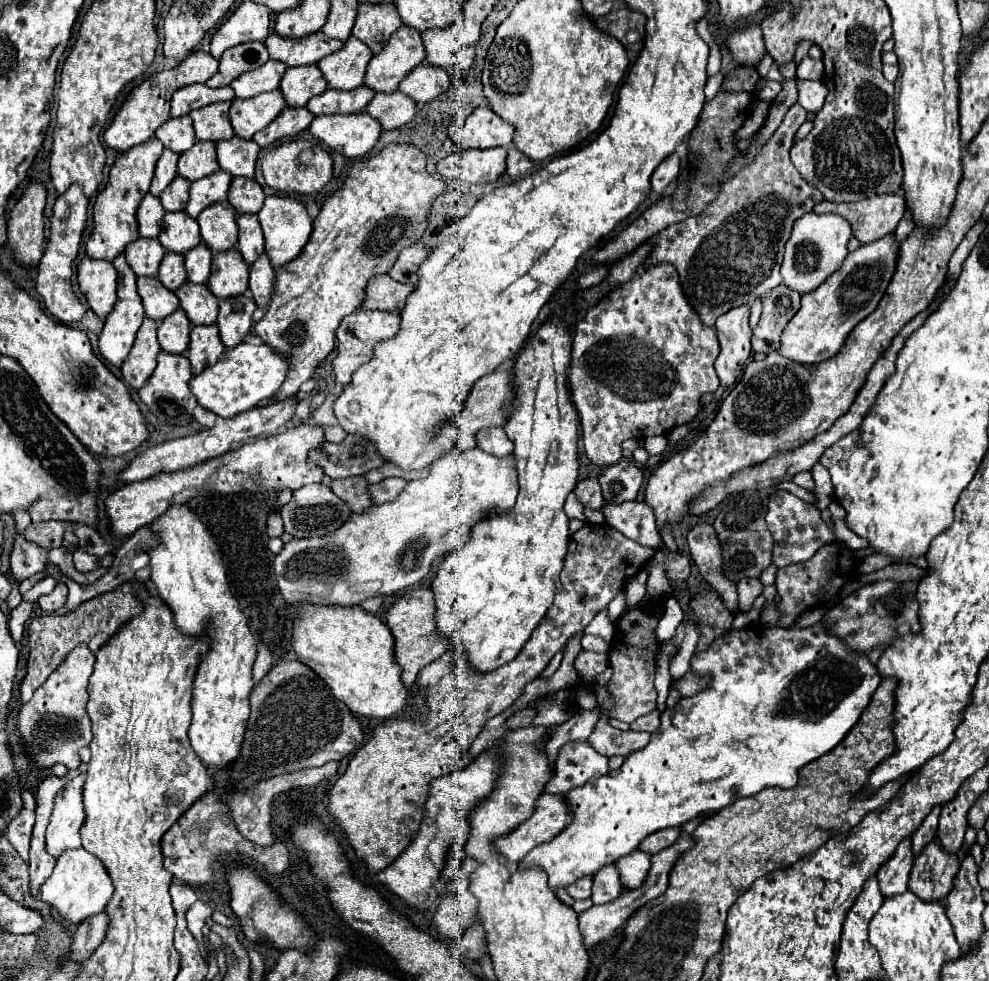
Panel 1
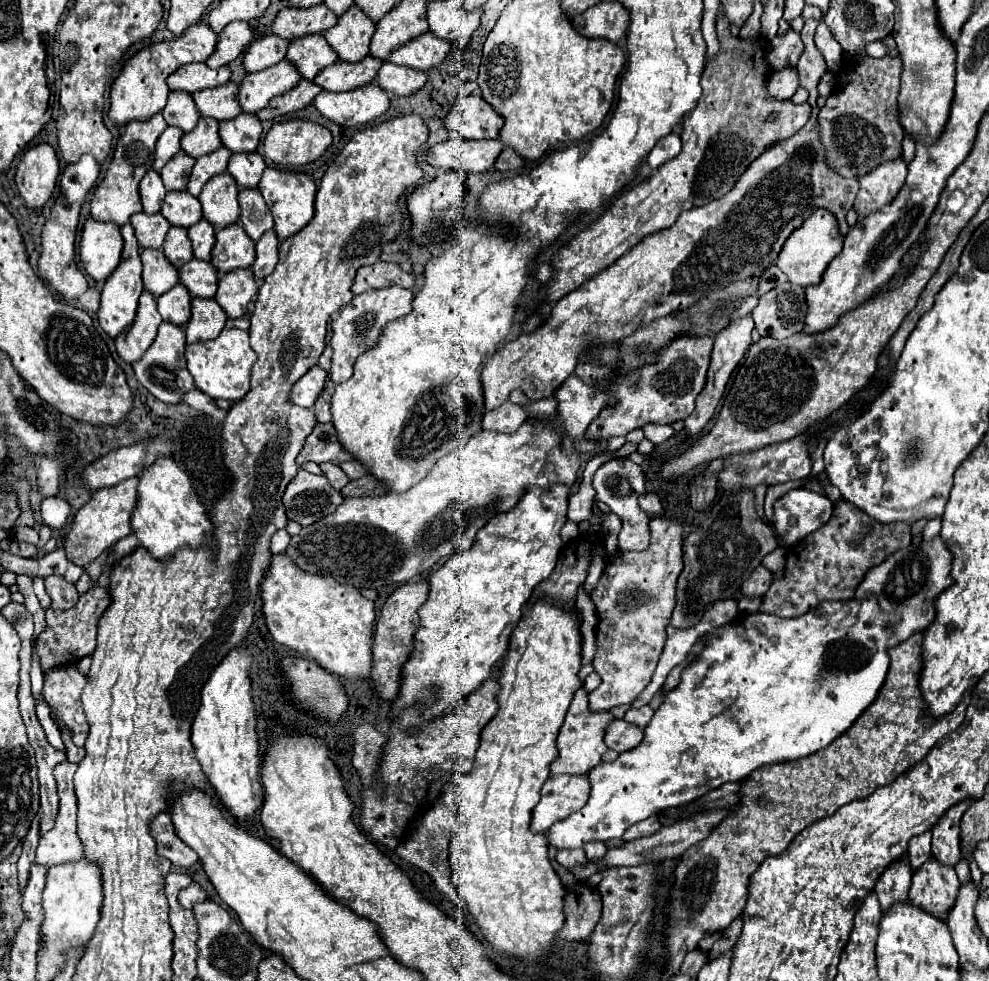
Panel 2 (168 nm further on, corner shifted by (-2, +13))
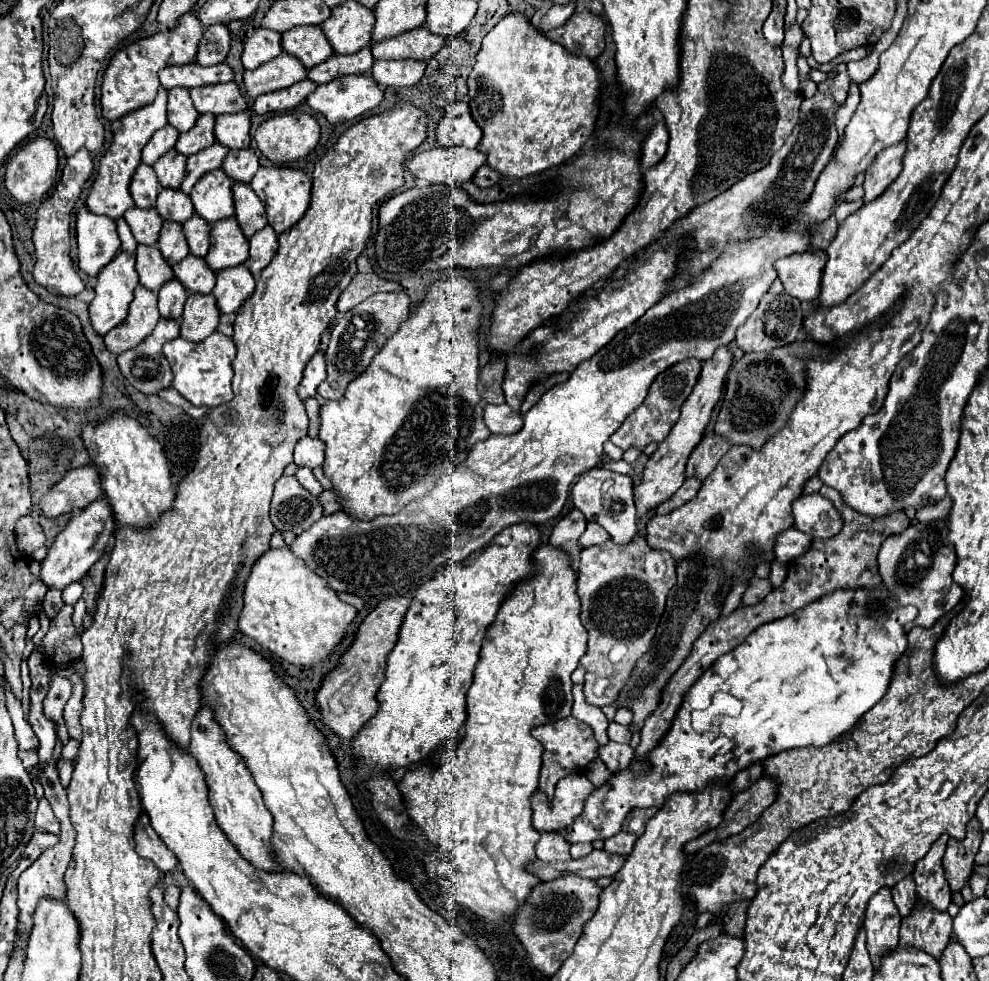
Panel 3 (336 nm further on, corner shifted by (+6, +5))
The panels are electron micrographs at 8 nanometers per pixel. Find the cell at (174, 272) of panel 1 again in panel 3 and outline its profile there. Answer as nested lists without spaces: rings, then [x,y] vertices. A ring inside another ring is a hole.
[[[167,220],[161,228],[161,234],[159,234],[159,242],[157,242],[163,258],[173,266],[177,264],[179,260],[183,260],[187,254],[189,254],[189,246],[187,246],[187,240],[185,240],[185,234],[183,234],[183,226],[181,224],[175,224],[171,220]]]

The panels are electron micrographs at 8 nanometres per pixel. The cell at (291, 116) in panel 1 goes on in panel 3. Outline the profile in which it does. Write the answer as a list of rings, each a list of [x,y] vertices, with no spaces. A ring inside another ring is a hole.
[[[307,78],[303,82],[297,82],[289,88],[277,90],[277,92],[267,92],[257,96],[255,100],[255,112],[257,114],[267,114],[267,112],[285,112],[285,110],[293,110],[299,102],[303,102],[317,86]]]

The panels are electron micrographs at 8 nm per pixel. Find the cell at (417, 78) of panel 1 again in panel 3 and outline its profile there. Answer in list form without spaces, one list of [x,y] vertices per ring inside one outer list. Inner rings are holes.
[[[419,26],[399,36],[371,42],[371,50],[373,50],[373,56],[379,60],[381,58],[385,60],[399,60],[399,58],[429,60],[433,54],[441,50],[443,44],[445,44],[443,36],[429,32],[425,26]]]

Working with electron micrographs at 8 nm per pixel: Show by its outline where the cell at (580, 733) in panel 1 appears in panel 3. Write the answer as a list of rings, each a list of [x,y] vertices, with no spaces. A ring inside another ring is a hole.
[[[637,534],[625,546],[607,540],[581,552],[577,594],[581,598],[581,622],[589,632],[587,652],[581,658],[581,666],[587,670],[583,692],[593,706],[601,708],[617,700],[631,668],[651,646],[667,594],[675,586],[675,560],[671,556],[665,556],[667,570],[661,580],[645,576],[643,562],[649,550],[647,540]]]

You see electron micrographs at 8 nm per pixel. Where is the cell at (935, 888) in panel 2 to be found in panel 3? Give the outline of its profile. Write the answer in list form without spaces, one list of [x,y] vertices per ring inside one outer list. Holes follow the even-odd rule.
[[[915,904],[911,916],[901,922],[899,948],[917,948],[939,960],[951,938],[953,928],[947,912],[935,912],[933,908]]]

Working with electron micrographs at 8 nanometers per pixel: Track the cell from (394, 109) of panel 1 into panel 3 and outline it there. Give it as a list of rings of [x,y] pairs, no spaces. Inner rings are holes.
[[[375,60],[371,68],[373,80],[381,88],[399,88],[399,86],[413,86],[423,78],[425,62],[421,60]]]

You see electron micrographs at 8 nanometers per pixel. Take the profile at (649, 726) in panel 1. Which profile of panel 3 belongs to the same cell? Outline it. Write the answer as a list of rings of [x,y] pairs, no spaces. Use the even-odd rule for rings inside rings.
[[[615,722],[609,724],[607,736],[609,736],[609,740],[613,740],[613,742],[623,742],[623,744],[627,744],[627,742],[631,740],[629,726],[621,726],[621,724],[615,724]]]

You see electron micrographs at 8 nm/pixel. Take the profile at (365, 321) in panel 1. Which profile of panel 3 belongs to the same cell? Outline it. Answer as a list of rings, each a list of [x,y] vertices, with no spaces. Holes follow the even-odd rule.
[[[391,292],[391,294],[375,294],[357,304],[353,310],[339,316],[337,326],[331,332],[331,342],[325,350],[327,358],[327,378],[319,384],[317,392],[325,400],[339,400],[343,398],[347,384],[355,380],[359,374],[367,370],[373,356],[385,346],[385,342],[399,330],[401,322],[409,316],[411,298],[405,292]]]

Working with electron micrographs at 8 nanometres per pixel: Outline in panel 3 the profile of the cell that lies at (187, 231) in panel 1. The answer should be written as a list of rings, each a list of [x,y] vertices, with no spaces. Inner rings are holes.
[[[163,188],[157,196],[157,206],[155,206],[161,214],[163,220],[173,220],[173,222],[185,222],[193,216],[193,202],[187,194],[183,194],[181,190],[171,190],[171,188]]]

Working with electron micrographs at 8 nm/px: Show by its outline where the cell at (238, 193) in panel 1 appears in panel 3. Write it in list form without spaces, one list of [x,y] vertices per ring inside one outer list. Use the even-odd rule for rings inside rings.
[[[253,148],[247,150],[229,150],[227,158],[223,160],[223,170],[235,182],[249,184],[255,172],[259,170],[259,158]]]

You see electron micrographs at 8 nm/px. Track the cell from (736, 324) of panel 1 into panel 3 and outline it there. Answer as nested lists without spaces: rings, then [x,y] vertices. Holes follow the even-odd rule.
[[[723,346],[723,348],[717,348],[715,356],[703,364],[703,376],[699,374],[699,380],[693,388],[693,392],[687,396],[685,404],[681,406],[681,416],[679,416],[677,424],[671,428],[671,434],[651,454],[651,458],[645,464],[645,470],[643,470],[643,480],[641,480],[639,486],[635,486],[637,518],[647,516],[659,504],[669,500],[681,488],[681,484],[685,482],[685,466],[687,466],[689,454],[699,444],[699,440],[703,438],[703,432],[705,432],[705,426],[711,420],[713,408],[721,398],[725,374],[731,368],[731,362],[733,362],[733,354],[729,352],[729,346]]]

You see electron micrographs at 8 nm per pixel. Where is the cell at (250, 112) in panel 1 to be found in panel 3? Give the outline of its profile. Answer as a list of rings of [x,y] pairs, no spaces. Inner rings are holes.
[[[281,52],[271,62],[265,62],[255,70],[245,70],[243,82],[249,96],[257,98],[259,94],[287,88],[305,78],[307,78],[307,70],[303,68],[303,64],[295,56]]]

